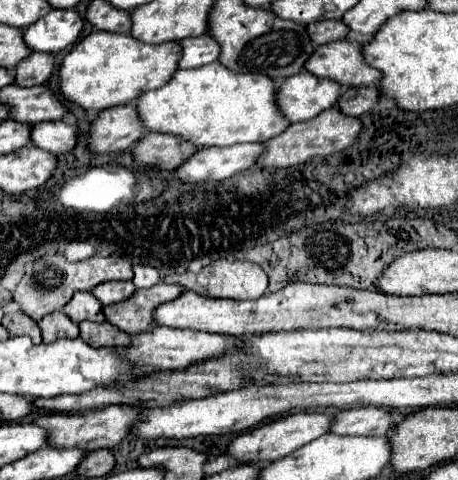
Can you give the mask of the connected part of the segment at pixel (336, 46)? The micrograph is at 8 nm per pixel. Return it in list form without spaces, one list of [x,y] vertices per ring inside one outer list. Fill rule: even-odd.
[[[334,41],[320,45],[306,61],[304,69],[316,77],[332,79],[342,87],[376,87],[380,75],[362,61],[362,43]],[[358,71],[358,73],[352,73]]]

